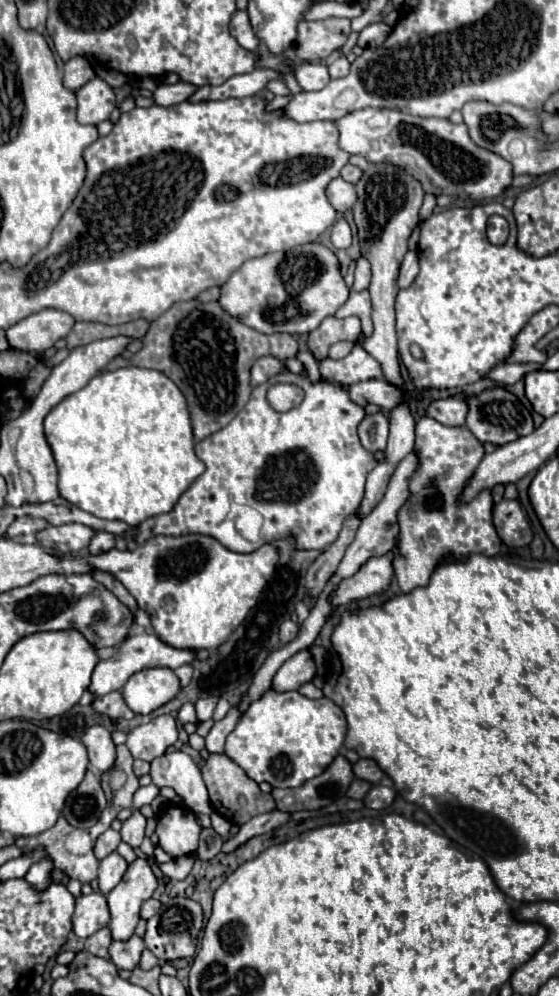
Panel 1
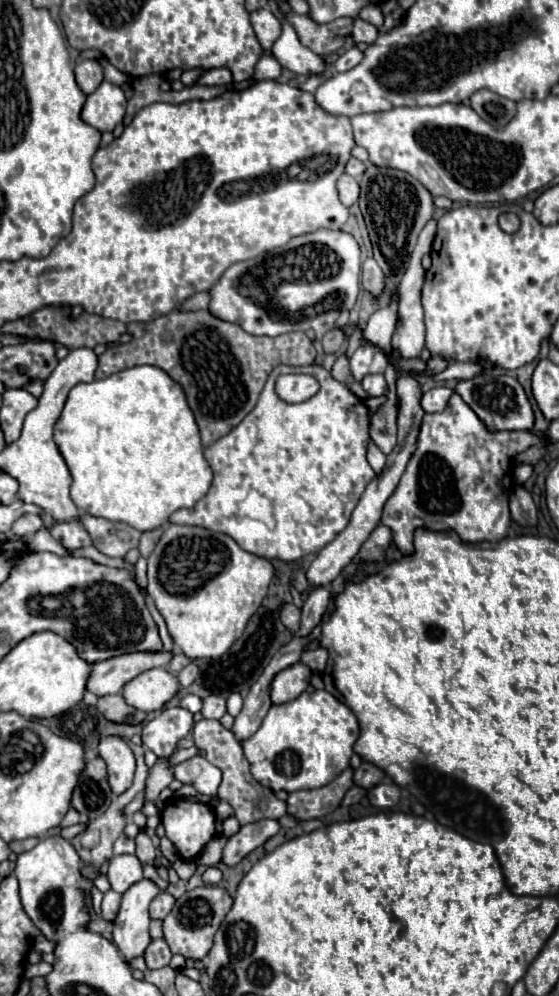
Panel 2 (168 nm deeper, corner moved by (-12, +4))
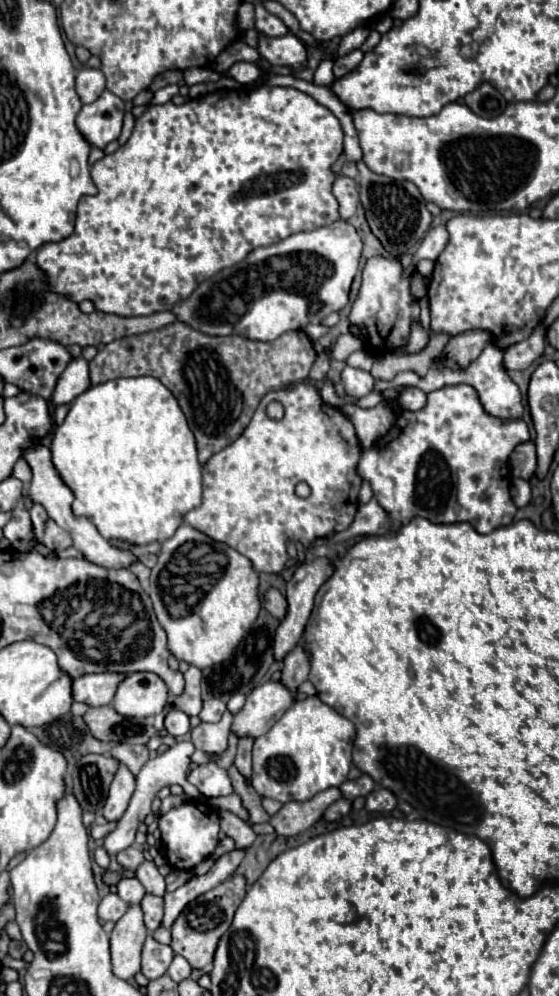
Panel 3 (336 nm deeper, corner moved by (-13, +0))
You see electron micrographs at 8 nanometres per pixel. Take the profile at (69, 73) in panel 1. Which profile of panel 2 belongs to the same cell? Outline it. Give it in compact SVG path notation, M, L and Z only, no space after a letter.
M79 60L75 66L75 78L79 88L85 94L91 94L103 82L103 70L97 60Z

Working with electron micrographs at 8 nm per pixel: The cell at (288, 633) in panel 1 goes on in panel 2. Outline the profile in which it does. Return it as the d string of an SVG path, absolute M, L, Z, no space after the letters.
M281 604L281 608L279 608L279 618L291 632L297 630L299 614L301 614L301 610L295 604Z

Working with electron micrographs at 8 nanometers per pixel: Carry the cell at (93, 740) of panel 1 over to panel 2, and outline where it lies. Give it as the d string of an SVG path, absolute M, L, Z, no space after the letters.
M107 736L99 744L99 756L107 764L109 786L113 790L113 794L115 796L123 794L131 786L133 774L135 774L135 756L133 756L131 748L127 746L127 742L123 738Z

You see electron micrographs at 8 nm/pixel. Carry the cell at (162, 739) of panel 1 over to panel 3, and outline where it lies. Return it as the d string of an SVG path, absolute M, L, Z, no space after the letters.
M170 710L164 720L166 732L174 738L182 738L190 732L190 718L182 710Z

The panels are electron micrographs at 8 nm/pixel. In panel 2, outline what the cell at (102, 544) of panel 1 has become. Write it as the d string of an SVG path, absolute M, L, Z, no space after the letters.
M81 512L81 522L85 530L89 532L93 546L107 556L123 558L131 548L139 546L141 532L137 532L135 528L129 528L127 524L111 522L105 518L95 518L83 512Z

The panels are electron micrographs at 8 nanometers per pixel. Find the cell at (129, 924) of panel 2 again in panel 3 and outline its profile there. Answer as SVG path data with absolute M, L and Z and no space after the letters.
M140 904L128 906L128 912L116 922L110 934L110 954L112 954L112 972L130 980L140 970L140 952L148 936Z

